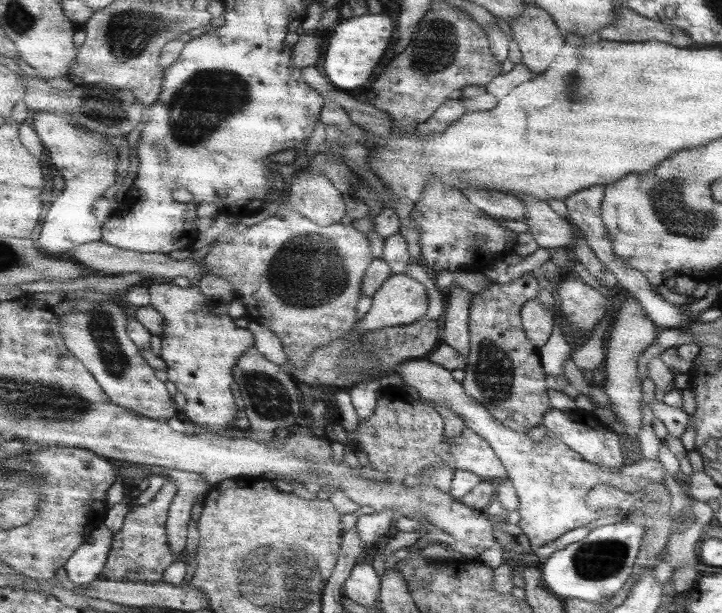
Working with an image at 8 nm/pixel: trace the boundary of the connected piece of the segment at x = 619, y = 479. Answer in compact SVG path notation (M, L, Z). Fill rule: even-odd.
M359 320L357 326L353 330L349 330L343 338L339 338L327 346L319 346L313 352L313 356L309 358L309 364L305 368L299 368L291 360L287 360L283 364L283 368L303 388L309 388L309 386L319 388L321 384L339 386L339 388L355 388L357 384L369 380L371 376L375 376L379 372L391 372L391 376L399 376L403 380L403 386L415 388L423 402L429 402L435 408L445 406L445 408L461 414L465 424L473 432L477 432L479 438L489 442L489 446L493 448L493 454L497 456L501 466L505 466L507 480L509 480L509 484L515 490L515 496L519 500L519 506L517 506L519 524L517 526L521 528L521 532L529 540L531 550L545 546L547 542L563 536L565 532L585 528L585 524L591 520L597 520L597 518L607 516L607 514L609 516L617 514L617 510L593 512L593 510L585 508L585 502L583 502L585 494L589 490L593 490L597 484L607 484L623 494L637 496L639 492L643 492L643 486L651 486L651 484L657 486L657 484L665 482L663 480L665 470L659 464L659 460L639 460L635 464L621 466L617 470L607 470L607 468L599 468L599 466L583 462L575 452L571 452L569 448L565 448L557 440L541 438L537 444L533 444L527 438L527 434L517 434L517 432L509 430L507 426L503 426L501 422L497 422L497 418L483 404L479 404L473 396L469 396L469 392L465 390L465 384L457 382L449 368L443 368L443 366L431 362L429 358L421 358L421 360L409 358L397 366L385 366L375 356L373 348L367 344L369 332L365 332L361 328L361 324L363 324L363 320Z

